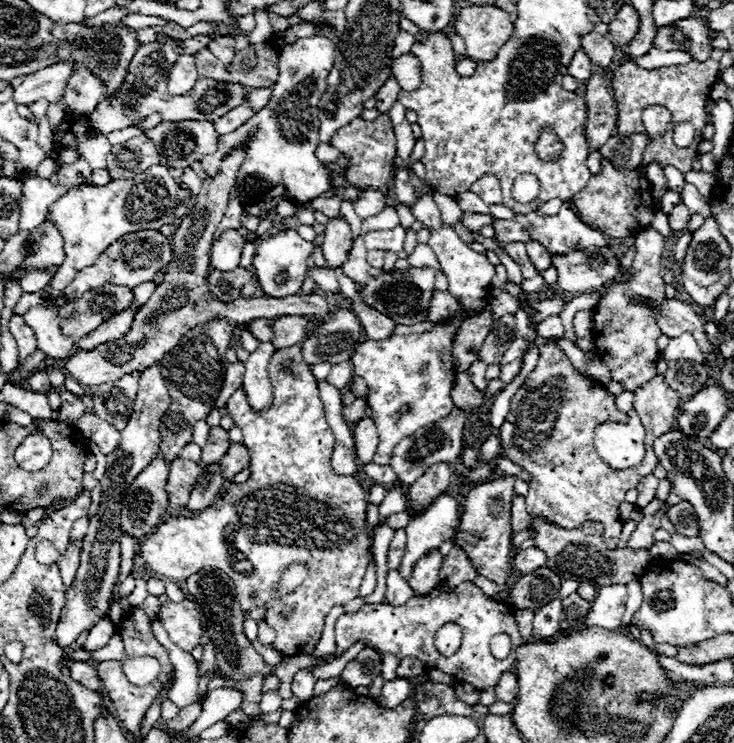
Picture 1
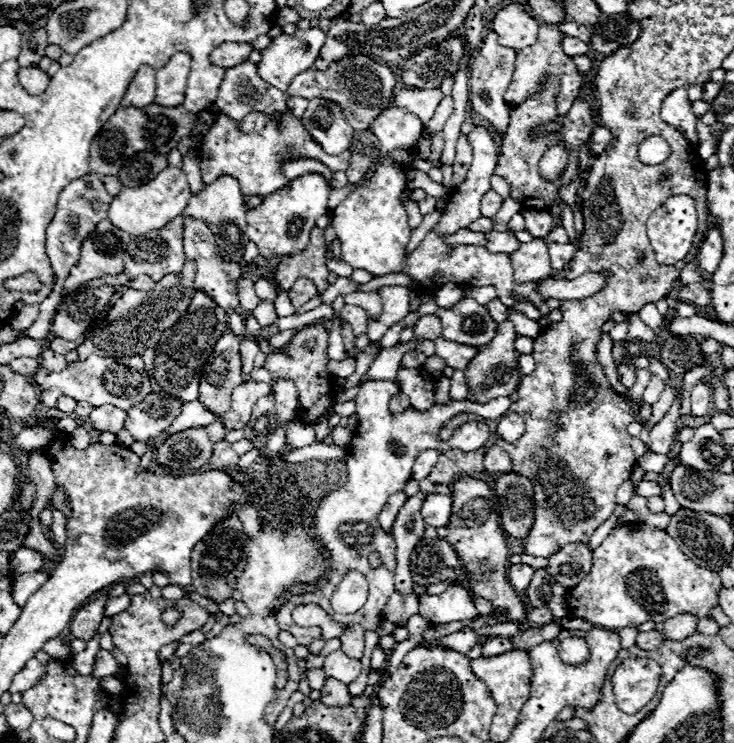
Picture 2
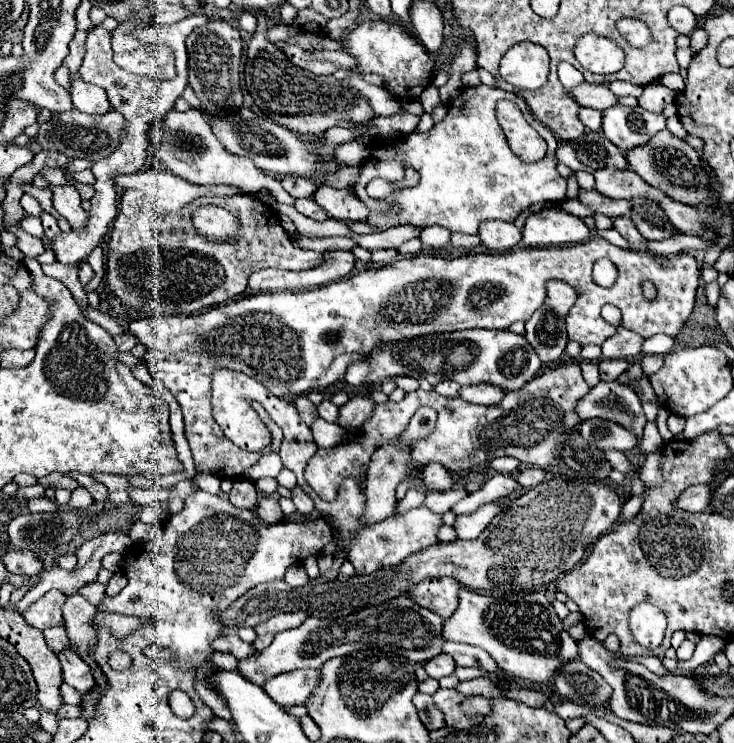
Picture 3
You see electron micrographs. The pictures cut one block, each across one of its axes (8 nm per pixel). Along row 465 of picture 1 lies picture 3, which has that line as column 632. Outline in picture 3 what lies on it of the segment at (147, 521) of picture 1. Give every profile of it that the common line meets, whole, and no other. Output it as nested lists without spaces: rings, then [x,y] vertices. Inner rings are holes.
[[[668,130],[658,132],[646,146],[638,146],[626,152],[626,160],[638,176],[642,176],[650,186],[660,188],[666,196],[672,196],[672,200],[684,202],[688,206],[710,204],[710,196],[708,196],[710,180],[698,152],[686,142],[682,142],[680,138],[672,136]]]

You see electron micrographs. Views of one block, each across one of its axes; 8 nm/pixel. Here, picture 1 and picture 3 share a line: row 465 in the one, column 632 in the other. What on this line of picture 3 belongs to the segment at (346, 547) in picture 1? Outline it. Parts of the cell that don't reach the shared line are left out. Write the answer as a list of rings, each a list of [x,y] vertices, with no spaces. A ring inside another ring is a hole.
[[[590,238],[586,242],[562,248],[560,246],[522,248],[504,254],[472,254],[462,258],[436,258],[420,254],[412,258],[402,258],[378,270],[358,272],[346,280],[332,282],[316,290],[252,294],[196,316],[148,316],[130,322],[130,332],[136,334],[138,340],[148,348],[146,366],[150,374],[156,380],[160,380],[182,406],[186,438],[192,448],[196,470],[236,480],[242,478],[248,468],[258,464],[264,452],[246,452],[238,448],[224,436],[222,428],[216,424],[210,404],[210,376],[216,366],[248,374],[250,378],[262,382],[274,396],[280,398],[302,396],[338,382],[348,370],[348,366],[352,366],[358,360],[366,360],[368,354],[374,352],[374,348],[386,342],[390,344],[400,340],[412,340],[416,336],[456,332],[468,328],[508,328],[516,320],[526,322],[530,320],[532,312],[536,312],[544,302],[544,284],[550,278],[560,278],[566,280],[568,284],[574,284],[574,288],[580,294],[578,302],[570,308],[570,314],[566,316],[568,338],[580,342],[582,346],[584,344],[600,346],[606,338],[610,338],[616,332],[616,328],[600,316],[604,304],[618,306],[622,312],[622,326],[644,338],[650,338],[654,334],[676,336],[694,310],[700,270],[696,258],[688,252],[672,254],[672,262],[668,260],[666,266],[662,266],[658,264],[658,260],[652,260],[652,256],[646,252],[622,250],[602,238]],[[606,256],[618,268],[618,280],[612,288],[596,286],[596,282],[592,280],[592,264]],[[644,280],[652,280],[654,286],[658,288],[658,298],[654,302],[646,302],[642,298],[640,284]]]

